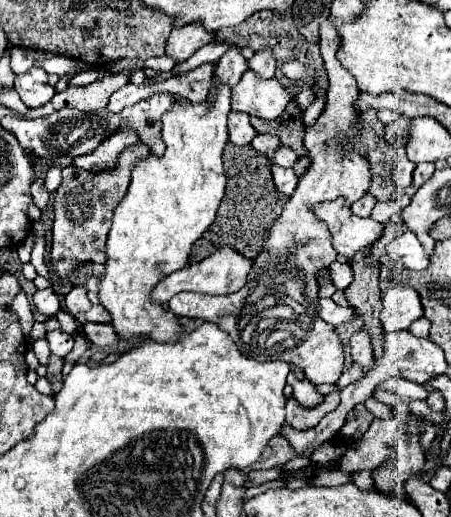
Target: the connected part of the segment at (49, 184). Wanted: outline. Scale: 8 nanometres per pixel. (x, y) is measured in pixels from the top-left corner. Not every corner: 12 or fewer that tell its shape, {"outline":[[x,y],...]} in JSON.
{"outline":[[61,169],[47,171],[43,189],[53,193],[61,183]]}

